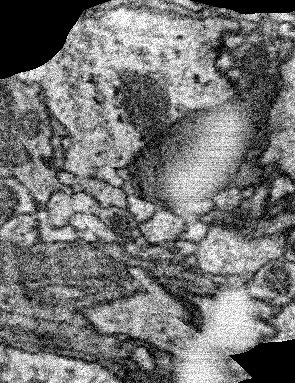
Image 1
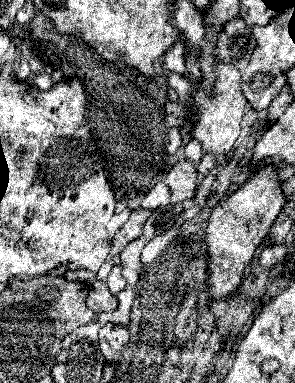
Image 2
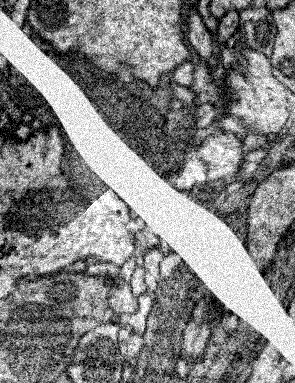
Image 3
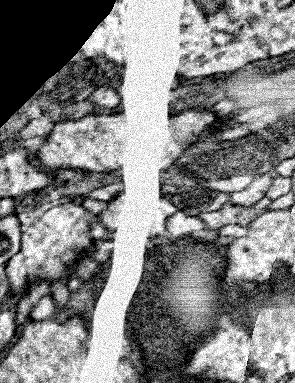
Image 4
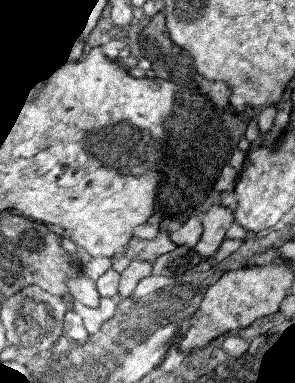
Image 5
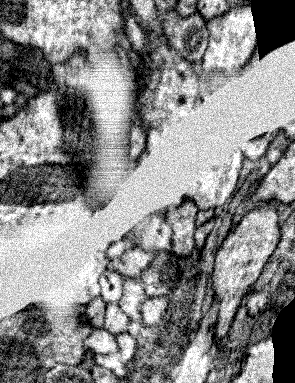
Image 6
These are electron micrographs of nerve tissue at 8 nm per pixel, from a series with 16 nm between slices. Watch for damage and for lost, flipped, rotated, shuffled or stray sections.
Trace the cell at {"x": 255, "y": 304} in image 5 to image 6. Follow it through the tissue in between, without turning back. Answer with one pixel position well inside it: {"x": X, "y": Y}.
{"x": 238, "y": 263}

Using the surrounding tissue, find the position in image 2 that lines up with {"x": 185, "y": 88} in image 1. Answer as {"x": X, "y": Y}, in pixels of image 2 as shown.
{"x": 60, "y": 120}

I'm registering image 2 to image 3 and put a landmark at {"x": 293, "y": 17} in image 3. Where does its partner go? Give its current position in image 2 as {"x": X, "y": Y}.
{"x": 275, "y": 33}

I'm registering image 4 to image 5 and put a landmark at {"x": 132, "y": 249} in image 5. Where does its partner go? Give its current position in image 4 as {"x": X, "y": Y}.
{"x": 248, "y": 216}

